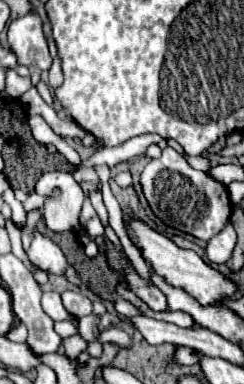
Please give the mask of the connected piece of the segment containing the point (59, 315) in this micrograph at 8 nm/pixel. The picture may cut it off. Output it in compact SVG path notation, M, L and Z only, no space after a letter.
M44 292L44 296L42 296L42 308L44 308L44 312L46 312L52 320L68 320L68 322L72 322L74 326L78 324L78 322L76 322L76 316L70 314L70 312L64 308L58 292Z

